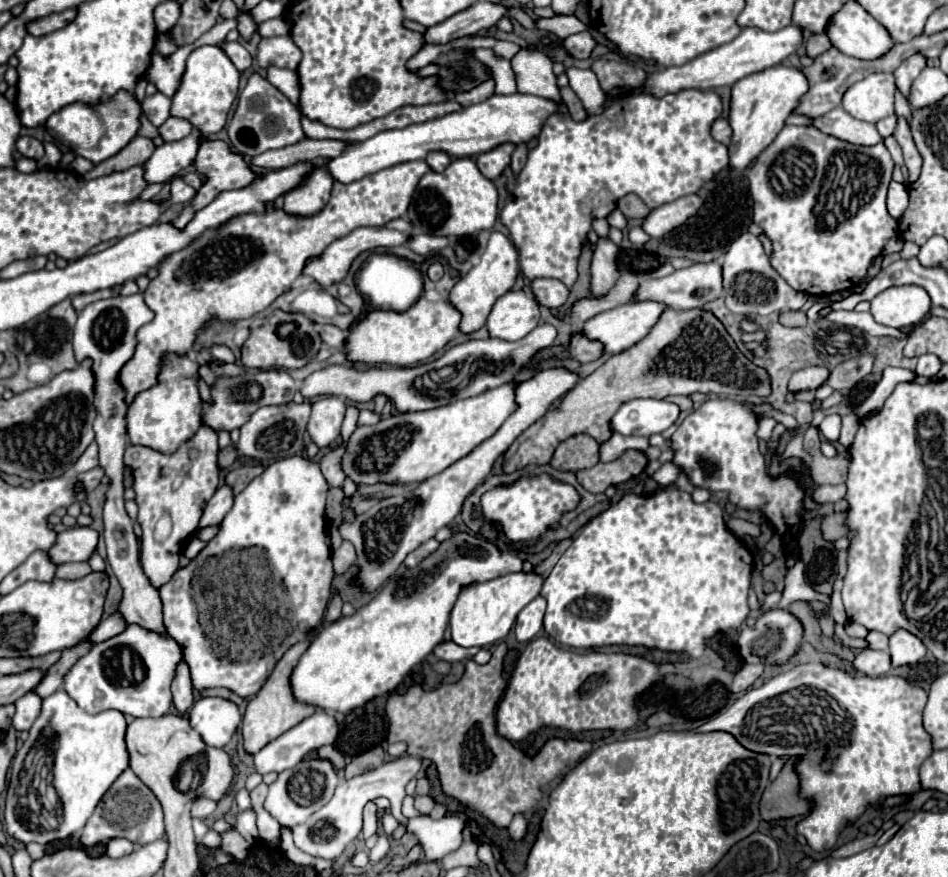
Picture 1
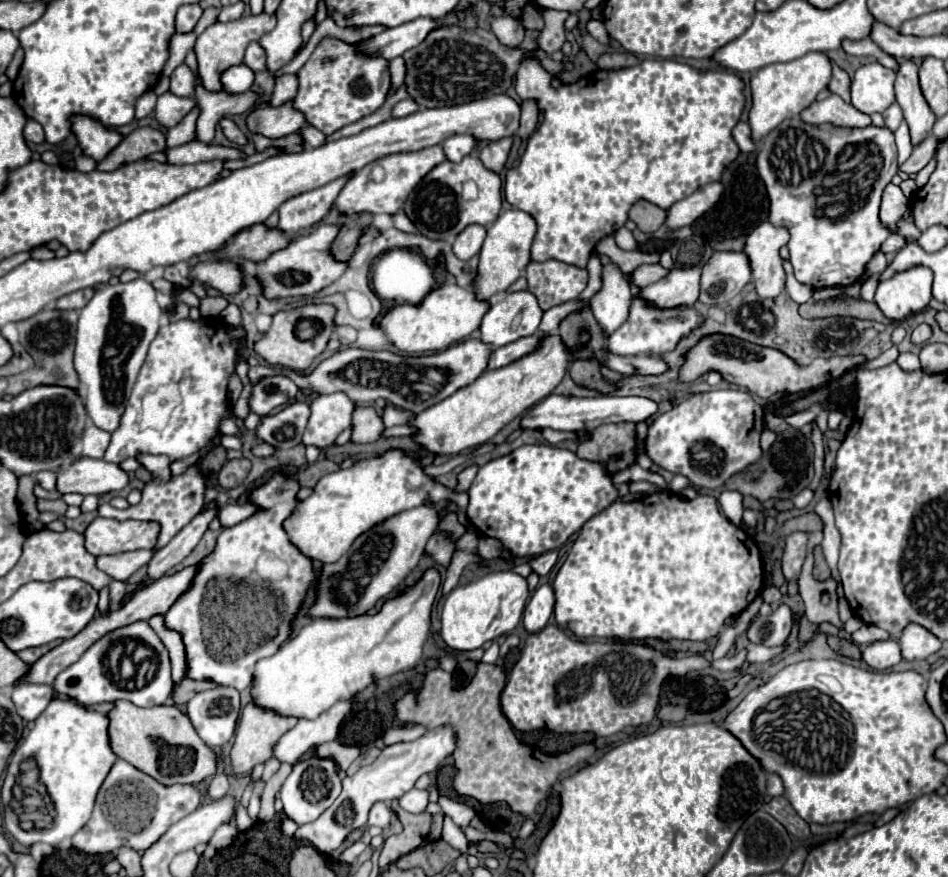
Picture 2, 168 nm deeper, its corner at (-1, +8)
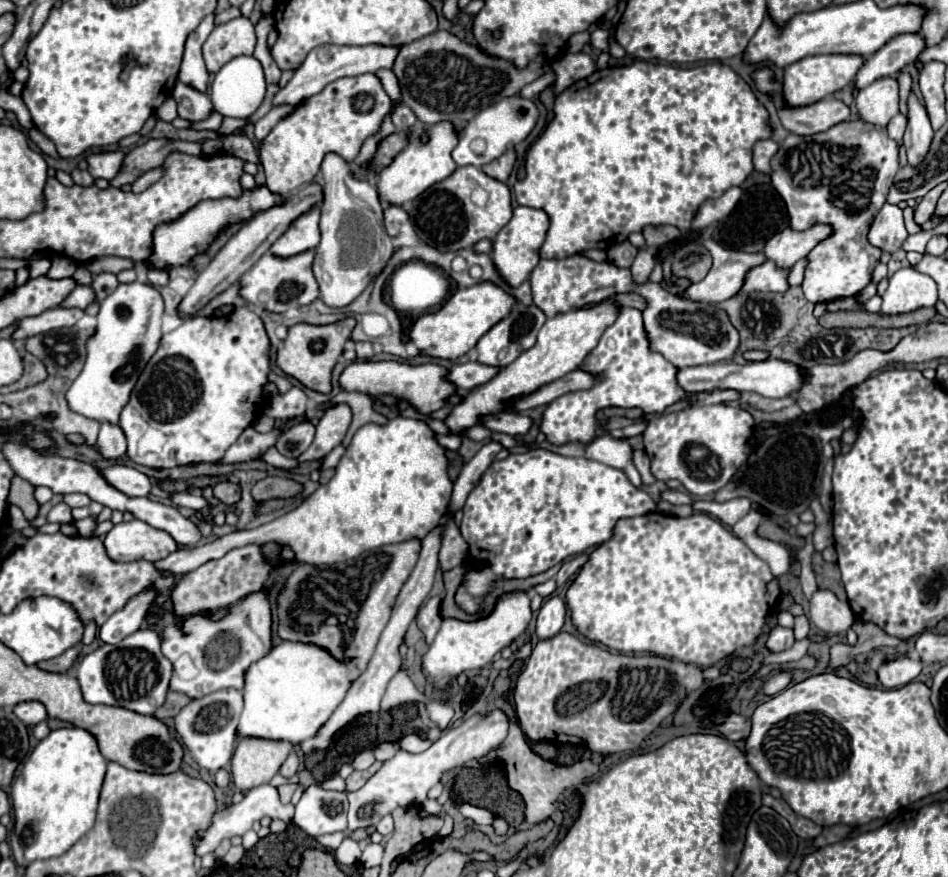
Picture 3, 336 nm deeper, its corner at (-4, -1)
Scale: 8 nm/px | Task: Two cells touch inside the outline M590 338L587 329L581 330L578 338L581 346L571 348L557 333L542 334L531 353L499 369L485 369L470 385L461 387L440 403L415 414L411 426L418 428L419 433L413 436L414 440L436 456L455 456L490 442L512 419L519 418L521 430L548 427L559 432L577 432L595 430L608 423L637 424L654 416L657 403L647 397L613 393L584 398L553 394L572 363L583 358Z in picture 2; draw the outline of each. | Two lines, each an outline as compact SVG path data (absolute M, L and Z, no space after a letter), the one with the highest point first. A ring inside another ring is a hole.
M587 329L581 330L578 338L581 346L571 348L557 333L542 334L531 353L499 369L485 369L470 385L461 387L440 403L415 414L411 426L418 428L419 433L413 436L414 440L436 456L455 456L490 442L512 419L521 418L533 405L553 394L572 363L583 358L590 338Z
M550 394L538 404L533 405L521 418L519 424L521 430L537 429L545 427L555 431L581 431L595 430L600 425L608 423L645 422L657 413L657 403L652 399L640 396L618 396L617 394L601 394L588 398Z

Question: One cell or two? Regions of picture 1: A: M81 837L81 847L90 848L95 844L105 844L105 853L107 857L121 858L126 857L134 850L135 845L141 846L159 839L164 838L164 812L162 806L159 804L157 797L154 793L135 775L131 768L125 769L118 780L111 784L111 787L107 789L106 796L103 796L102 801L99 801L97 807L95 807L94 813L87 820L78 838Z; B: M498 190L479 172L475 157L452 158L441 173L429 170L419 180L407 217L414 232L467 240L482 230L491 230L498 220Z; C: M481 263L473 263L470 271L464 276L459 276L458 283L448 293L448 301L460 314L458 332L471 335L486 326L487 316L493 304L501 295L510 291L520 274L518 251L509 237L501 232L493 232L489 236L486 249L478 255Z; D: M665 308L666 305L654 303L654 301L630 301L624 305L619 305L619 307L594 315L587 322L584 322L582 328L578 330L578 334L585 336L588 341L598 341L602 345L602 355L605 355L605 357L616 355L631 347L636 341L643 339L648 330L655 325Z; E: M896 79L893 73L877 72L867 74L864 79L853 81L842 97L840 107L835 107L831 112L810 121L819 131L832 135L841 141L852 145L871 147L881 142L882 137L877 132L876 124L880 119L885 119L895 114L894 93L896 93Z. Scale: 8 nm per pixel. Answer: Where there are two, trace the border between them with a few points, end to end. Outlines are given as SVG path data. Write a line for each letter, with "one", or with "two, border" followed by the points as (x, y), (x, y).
A: two, border (105, 843), (111, 837), (124, 837), (134, 845)
B: one
C: one
D: one
E: two, border (841, 106), (852, 116), (875, 124)

